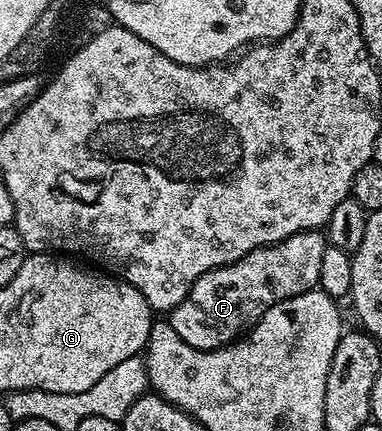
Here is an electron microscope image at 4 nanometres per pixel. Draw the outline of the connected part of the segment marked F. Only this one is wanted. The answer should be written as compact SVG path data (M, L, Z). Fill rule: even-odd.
M304 230L274 246L252 250L230 266L216 266L195 279L188 296L168 311L169 326L191 348L200 350L218 350L237 341L252 330L267 308L317 286L326 245L327 239L321 230Z

